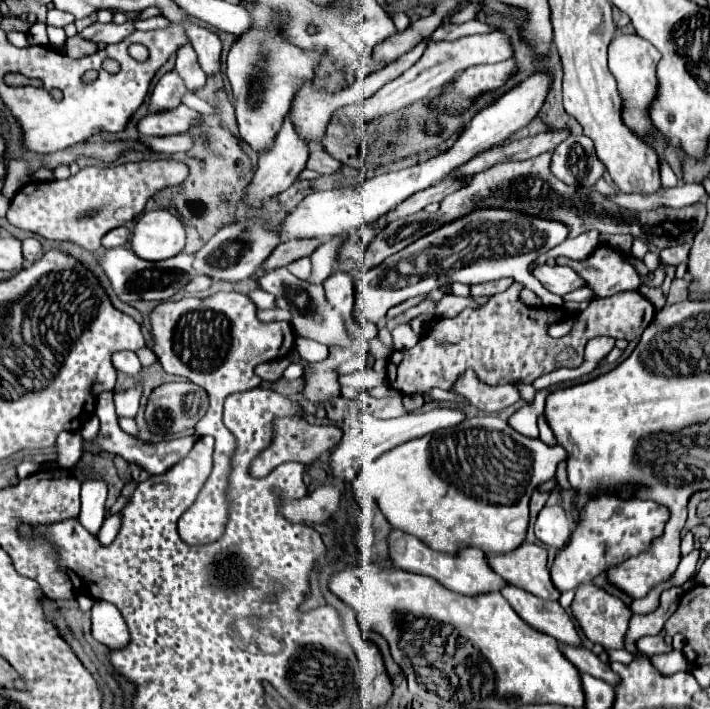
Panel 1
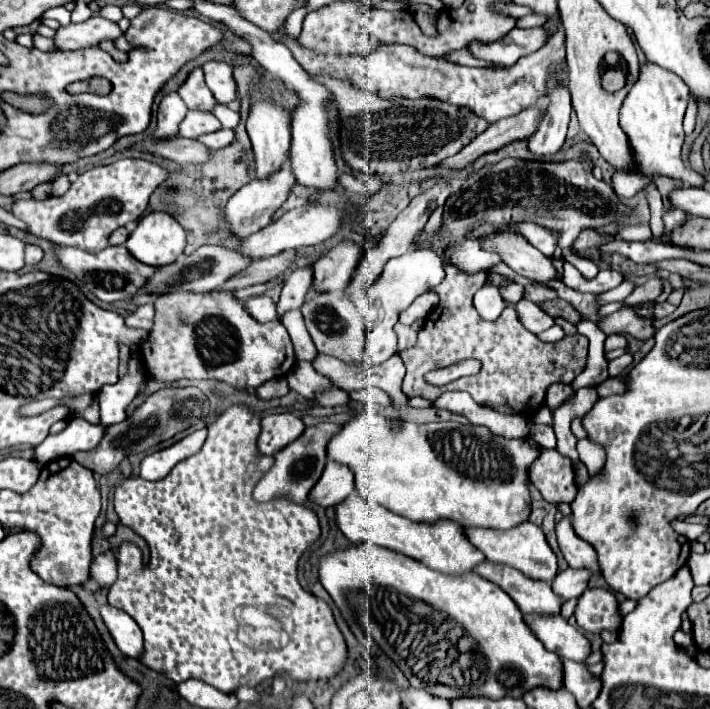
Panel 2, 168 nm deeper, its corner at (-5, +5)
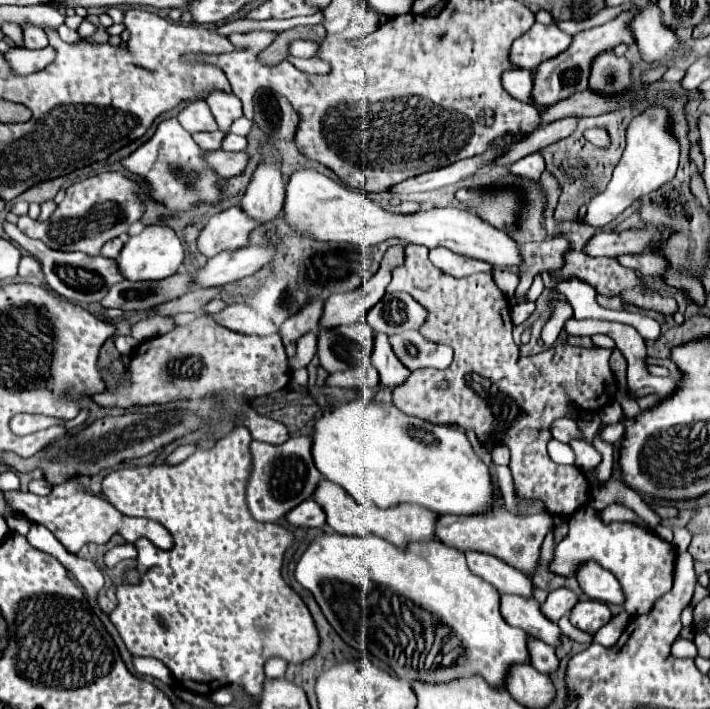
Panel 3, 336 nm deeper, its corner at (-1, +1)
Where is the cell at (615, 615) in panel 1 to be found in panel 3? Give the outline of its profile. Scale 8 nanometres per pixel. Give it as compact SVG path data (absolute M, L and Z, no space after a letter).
M580 600L570 612L570 622L576 628L594 634L600 626L604 626L610 620L610 616L612 616L612 612L604 602L600 602L600 600Z

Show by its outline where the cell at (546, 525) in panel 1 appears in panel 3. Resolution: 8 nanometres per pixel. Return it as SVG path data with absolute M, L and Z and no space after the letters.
M594 560L582 562L576 568L576 580L578 580L582 592L592 600L600 600L600 602L608 602L608 604L624 602L620 584L614 578L614 574L608 572L606 568L602 568Z

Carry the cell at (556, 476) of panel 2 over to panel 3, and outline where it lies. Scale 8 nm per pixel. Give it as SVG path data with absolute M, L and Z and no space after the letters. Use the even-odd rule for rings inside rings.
M406 246L404 266L392 272L388 293L408 292L428 308L428 320L420 328L426 340L452 346L454 360L446 370L420 368L392 392L392 402L404 414L432 424L458 424L472 428L482 442L504 442L510 448L510 470L516 492L524 498L538 498L550 512L570 516L588 504L590 484L576 466L558 466L546 452L548 426L556 418L570 416L570 410L600 410L614 401L615 376L608 366L610 350L574 348L558 344L534 356L520 356L512 340L510 306L496 288L490 274L454 278L428 260L428 248ZM438 380L448 380L448 390L434 390Z

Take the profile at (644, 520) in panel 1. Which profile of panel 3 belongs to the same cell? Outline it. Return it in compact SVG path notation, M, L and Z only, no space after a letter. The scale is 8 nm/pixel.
M556 588L548 594L546 602L542 604L542 612L552 622L558 622L564 614L568 614L574 608L576 602L578 602L578 596L570 588Z

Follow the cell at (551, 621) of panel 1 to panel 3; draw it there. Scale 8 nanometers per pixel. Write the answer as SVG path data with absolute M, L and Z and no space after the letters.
M468 552L466 554L468 568L490 582L500 594L516 594L522 598L532 598L534 596L534 586L524 574L518 570L512 570L512 566L504 566L504 562L496 558L488 558L488 554L476 554Z

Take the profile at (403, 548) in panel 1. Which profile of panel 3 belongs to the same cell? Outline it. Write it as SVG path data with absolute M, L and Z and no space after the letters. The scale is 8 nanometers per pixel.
M324 480L316 488L312 498L324 508L328 528L342 536L374 534L378 538L384 538L386 542L392 542L398 548L406 548L410 542L426 542L436 538L434 530L436 530L436 522L440 514L422 506L394 506L392 510L380 510L376 504L358 504L352 496L348 496L346 490L342 490L340 486L328 480Z

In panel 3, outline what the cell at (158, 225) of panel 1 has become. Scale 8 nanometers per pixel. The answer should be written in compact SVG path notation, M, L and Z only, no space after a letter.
M152 224L144 226L144 230L136 236L130 236L128 242L124 244L120 256L116 258L122 274L126 280L162 280L168 278L168 274L174 274L184 260L184 246L178 240L176 232L168 226Z

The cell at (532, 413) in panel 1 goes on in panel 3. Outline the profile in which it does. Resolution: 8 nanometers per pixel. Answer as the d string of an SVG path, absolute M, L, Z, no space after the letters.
M548 440L548 454L556 464L574 464L574 452L568 444L562 444L558 440Z

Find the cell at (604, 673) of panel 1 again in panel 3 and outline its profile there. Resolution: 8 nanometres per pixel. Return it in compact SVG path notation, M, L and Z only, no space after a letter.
M504 594L500 598L500 612L510 626L526 630L532 638L538 638L552 648L562 646L558 624L544 618L540 604L534 598L508 598Z

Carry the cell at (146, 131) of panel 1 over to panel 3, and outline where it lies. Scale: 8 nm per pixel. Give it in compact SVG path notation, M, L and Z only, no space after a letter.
M216 130L216 132L196 132L196 134L192 134L192 138L202 150L218 150L220 142L224 138L224 132L220 132L220 130Z

